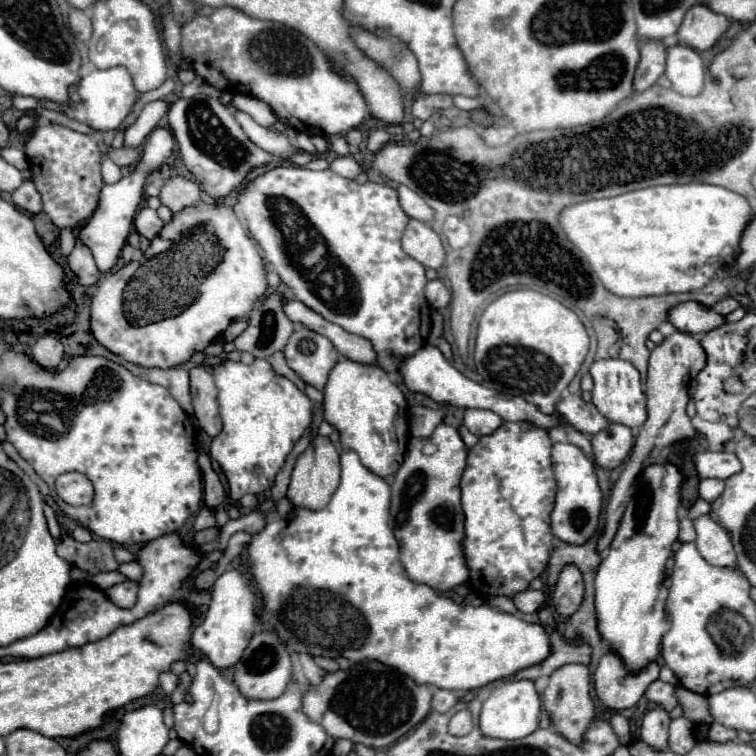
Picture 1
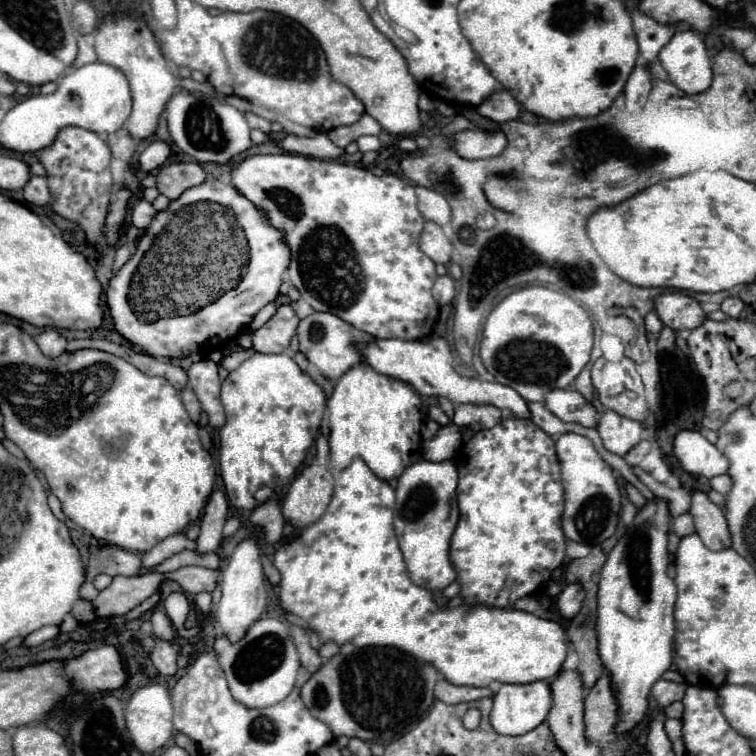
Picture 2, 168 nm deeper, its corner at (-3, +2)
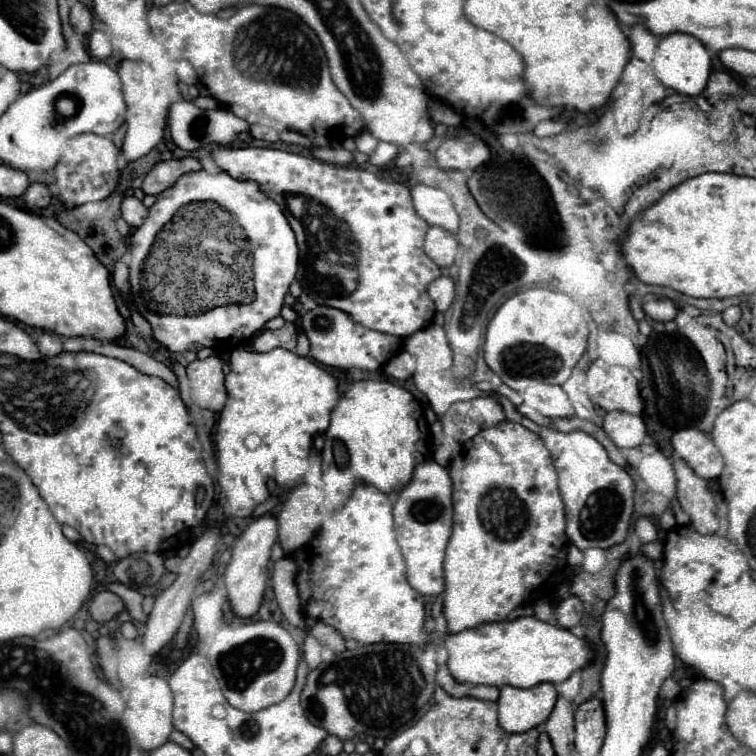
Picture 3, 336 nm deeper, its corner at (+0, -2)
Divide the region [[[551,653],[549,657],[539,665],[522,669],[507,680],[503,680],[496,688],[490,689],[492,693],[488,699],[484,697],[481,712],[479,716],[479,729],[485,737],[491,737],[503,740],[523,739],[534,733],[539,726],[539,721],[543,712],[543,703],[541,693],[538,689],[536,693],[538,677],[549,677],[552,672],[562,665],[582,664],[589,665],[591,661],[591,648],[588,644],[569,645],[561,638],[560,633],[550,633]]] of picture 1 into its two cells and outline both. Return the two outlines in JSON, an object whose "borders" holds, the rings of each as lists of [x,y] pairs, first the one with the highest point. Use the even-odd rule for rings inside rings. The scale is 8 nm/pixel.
{"borders":[[[[550,633],[551,653],[549,657],[542,661],[539,665],[522,669],[515,675],[511,676],[509,680],[531,680],[539,681],[538,677],[549,677],[552,672],[562,665],[567,664],[582,664],[589,665],[591,661],[591,648],[588,644],[569,645],[561,638],[560,633]]],[[[503,680],[496,688],[490,689],[492,693],[488,699],[484,697],[479,716],[479,729],[485,737],[503,740],[523,739],[534,733],[539,726],[543,712],[541,693],[536,693],[537,681],[531,680]]]]}

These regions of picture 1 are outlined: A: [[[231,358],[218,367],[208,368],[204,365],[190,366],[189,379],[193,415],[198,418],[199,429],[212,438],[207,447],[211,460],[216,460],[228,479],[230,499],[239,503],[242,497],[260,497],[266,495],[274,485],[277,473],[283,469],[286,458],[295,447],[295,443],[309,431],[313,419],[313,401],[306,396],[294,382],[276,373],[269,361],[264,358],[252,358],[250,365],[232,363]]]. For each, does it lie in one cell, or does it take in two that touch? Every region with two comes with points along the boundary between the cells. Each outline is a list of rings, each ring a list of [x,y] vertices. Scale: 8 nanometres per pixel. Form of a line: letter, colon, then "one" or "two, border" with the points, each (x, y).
A: two, border (211, 368), (210, 372), (216, 388), (218, 414), (222, 425), (212, 438)

